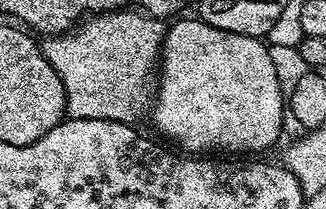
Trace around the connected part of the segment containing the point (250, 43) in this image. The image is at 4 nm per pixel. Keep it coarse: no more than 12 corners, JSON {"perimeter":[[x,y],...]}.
{"perimeter":[[166,27],[155,126],[191,156],[267,150],[285,92],[262,38]]}

